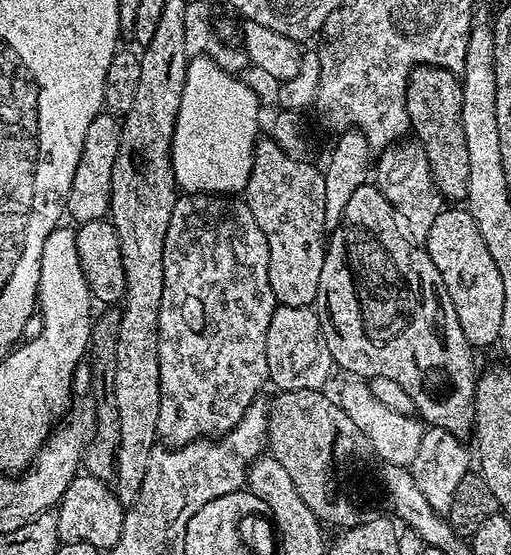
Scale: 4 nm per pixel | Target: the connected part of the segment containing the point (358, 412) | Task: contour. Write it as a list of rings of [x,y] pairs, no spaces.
[[[347,380],[337,393],[339,407],[357,424],[364,443],[375,449],[376,459],[379,462],[388,462],[398,466],[410,467],[413,456],[417,456],[417,448],[421,448],[421,436],[425,426],[418,417],[401,412],[393,412],[373,396],[370,385],[363,380]]]

